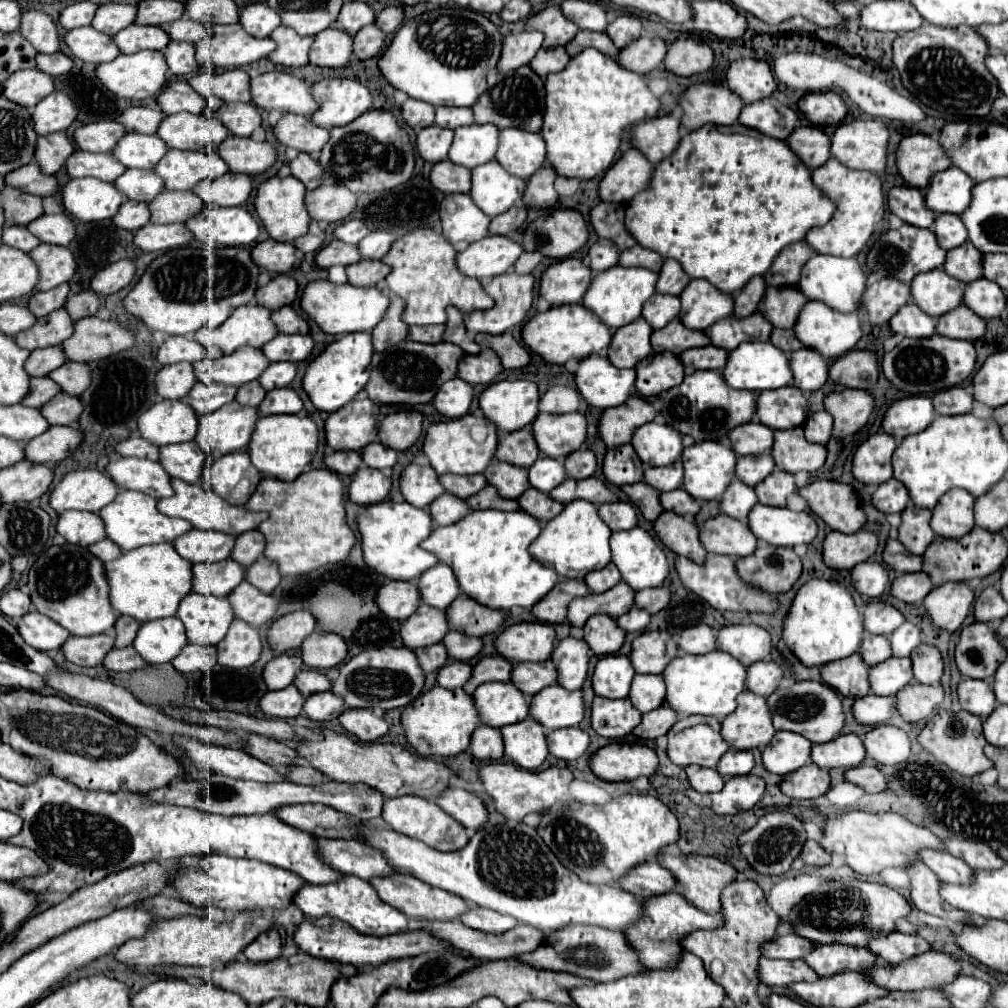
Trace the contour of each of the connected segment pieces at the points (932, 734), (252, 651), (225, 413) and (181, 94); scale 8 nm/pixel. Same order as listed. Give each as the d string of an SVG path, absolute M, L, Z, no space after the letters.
M940 711L924 727L924 731L920 733L918 741L940 763L948 765L952 771L958 771L960 775L972 777L972 775L978 775L978 773L982 773L982 771L992 767L992 761L988 761L988 757L984 755L984 745L988 745L988 741L986 741L986 737L982 733L982 719L976 717L974 713L968 713L968 711L958 711L958 713Z
M236 619L228 635L218 643L218 663L230 669L250 667L260 659L262 639L256 627Z
M232 401L214 413L198 417L196 443L214 457L246 449L258 419L256 407Z
M172 81L158 97L158 105L166 115L174 115L180 111L188 113L204 113L206 107L212 107L212 111L220 109L224 105L220 99L214 97L198 97L198 93L186 85L186 81Z

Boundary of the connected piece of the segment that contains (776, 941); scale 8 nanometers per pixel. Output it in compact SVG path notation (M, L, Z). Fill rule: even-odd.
M794 933L784 937L774 937L772 941L760 945L762 955L770 959L802 959L810 949L812 943L808 943L804 937Z

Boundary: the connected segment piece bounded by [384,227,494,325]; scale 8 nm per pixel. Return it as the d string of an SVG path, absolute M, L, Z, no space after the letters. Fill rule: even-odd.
M414 229L410 235L394 241L392 249L384 261L392 267L392 273L386 277L388 289L406 301L404 321L408 325L434 325L448 319L446 307L454 305L462 313L472 313L476 309L490 309L494 305L492 297L484 291L482 283L472 277L464 277L456 269L458 251L454 245L432 229Z

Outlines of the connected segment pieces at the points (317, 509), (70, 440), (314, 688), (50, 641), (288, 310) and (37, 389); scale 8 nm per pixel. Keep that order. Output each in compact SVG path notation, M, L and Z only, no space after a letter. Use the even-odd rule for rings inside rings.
M310 469L290 483L278 481L272 477L264 477L246 507L252 511L268 511L270 513L270 517L266 521L262 521L258 531L262 531L266 535L264 555L278 563L280 575L304 575L304 573L310 573L312 569L340 563L340 561L348 559L348 553L356 545L356 535L346 521L344 483L330 469Z
M50 427L48 433L34 437L24 445L26 459L32 463L58 463L70 457L80 443L84 441L84 433L78 427Z
M302 669L296 675L294 685L300 689L300 693L304 693L304 697L310 697L314 693L330 691L332 689L332 681L324 673L320 673L316 669Z
M32 611L18 619L18 631L28 645L40 651L62 649L64 641L70 637L70 633L62 625L56 625L56 621L44 617L38 611Z
M284 307L284 309L276 309L272 311L272 321L276 323L280 333L308 333L308 321L296 313L292 307Z
M32 377L32 381L30 381L30 393L22 399L22 403L26 407L42 407L52 397L56 397L56 393L60 393L60 391L62 389L50 377Z

